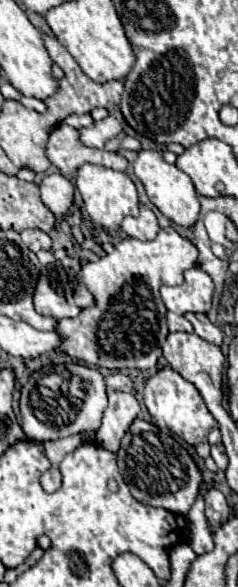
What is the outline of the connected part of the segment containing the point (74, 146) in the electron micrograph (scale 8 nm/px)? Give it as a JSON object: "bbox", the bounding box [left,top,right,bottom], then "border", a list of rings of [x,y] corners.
{"bbox":[46,124,128,176],"border":[[[64,124],[52,130],[46,144],[46,156],[52,162],[52,166],[56,166],[64,176],[72,176],[86,162],[120,172],[124,172],[128,166],[126,158],[118,156],[118,152],[106,152],[80,144],[78,132],[72,126]]]}

